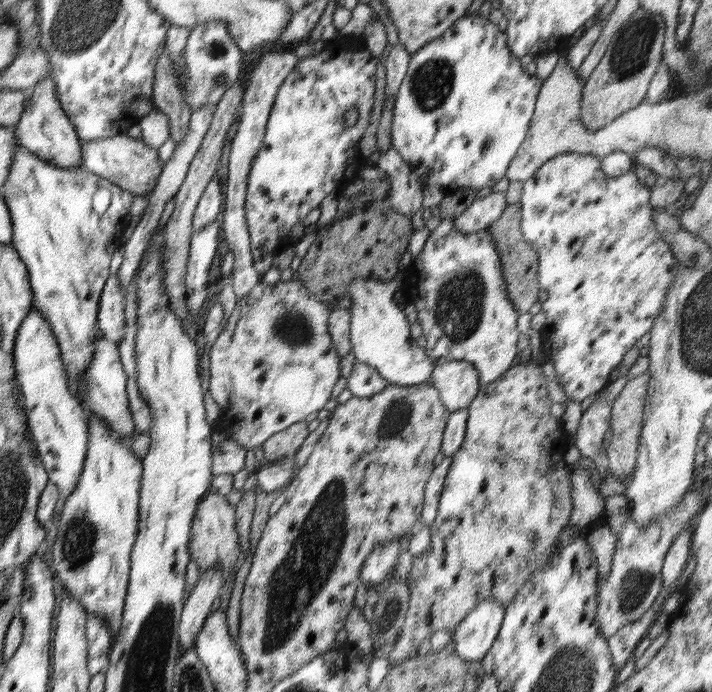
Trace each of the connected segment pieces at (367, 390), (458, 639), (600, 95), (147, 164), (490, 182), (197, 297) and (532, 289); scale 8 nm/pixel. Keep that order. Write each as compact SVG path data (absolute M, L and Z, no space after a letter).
M357 363L347 379L346 387L352 397L370 397L378 394L389 382L373 366Z
M482 601L453 633L457 655L465 661L481 661L498 636L505 606L498 601Z
M639 8L622 24L622 26L614 33L610 44L606 49L606 53L592 71L592 74L587 78L583 86L580 120L583 125L590 131L600 130L607 124L615 121L620 121L622 115L632 108L636 108L645 96L652 80L656 74L658 66L664 60L664 50L662 49L664 42L664 31L666 30L666 21L659 13L655 11Z
M127 134L100 140L81 140L81 166L88 172L96 174L118 185L122 190L131 192L134 197L148 195L160 178L163 163L157 158L157 149L134 139Z
M466 13L456 20L440 38L425 44L420 48L420 51L410 56L409 68L395 96L391 124L391 147L402 157L402 160L409 166L409 170L420 181L431 182L446 192L455 191L459 188L479 190L485 186L492 187L505 176L510 161L516 156L516 152L525 139L543 81L542 78L531 75L522 68L520 59L514 56L508 46L505 32L501 32L497 24L486 20L486 18L481 18L478 13Z
M215 220L200 230L194 230L191 236L189 259L185 274L185 293L189 314L199 314L206 298L208 271L218 252L220 226Z
M512 204L504 209L500 218L493 222L487 231L491 234L493 242L496 243L496 252L500 259L502 278L505 282L505 292L507 297L511 300L511 304L519 312L524 314L528 312L529 308L538 301L540 287L537 286L537 268L539 256L535 248L526 242L523 232L520 228L521 212L520 204Z

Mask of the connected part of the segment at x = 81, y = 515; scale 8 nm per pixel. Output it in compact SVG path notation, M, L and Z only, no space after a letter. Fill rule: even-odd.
M91 414L88 428L88 449L84 459L84 470L70 496L64 501L59 512L56 528L56 542L52 548L52 569L62 580L64 590L68 590L78 602L82 603L88 615L101 616L108 624L115 641L121 625L129 572L131 550L138 538L139 496L142 480L142 462L136 458L128 444L116 440L100 424L99 418Z

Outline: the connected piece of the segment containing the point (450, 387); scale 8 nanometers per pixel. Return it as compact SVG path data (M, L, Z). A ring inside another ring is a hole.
M465 359L435 365L429 381L439 390L442 405L454 412L467 408L481 389L480 376Z

